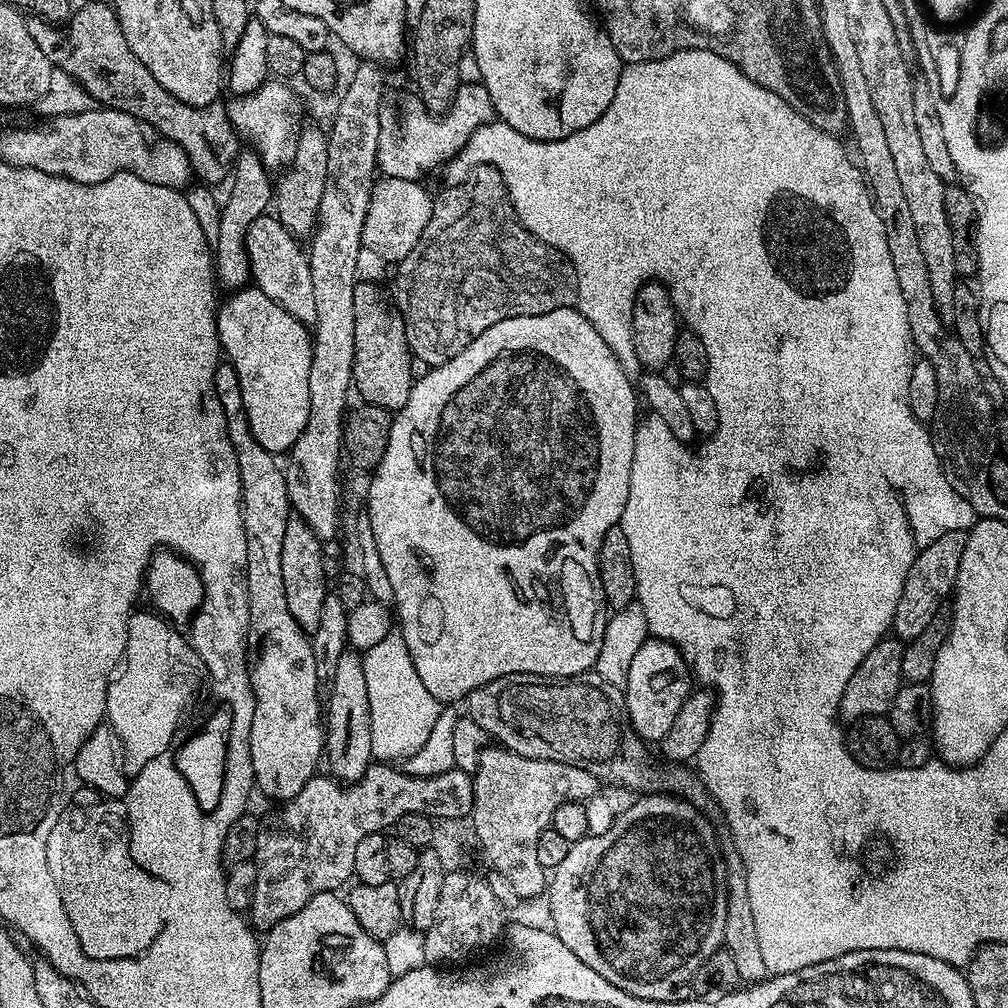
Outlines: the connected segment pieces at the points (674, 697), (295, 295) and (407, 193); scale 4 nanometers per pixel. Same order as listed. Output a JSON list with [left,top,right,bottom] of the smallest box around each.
[[622,638,693,742],[245,214,316,326],[363,176,433,262]]

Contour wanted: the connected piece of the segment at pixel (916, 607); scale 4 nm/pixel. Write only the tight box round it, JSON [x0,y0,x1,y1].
[891,532,967,642]

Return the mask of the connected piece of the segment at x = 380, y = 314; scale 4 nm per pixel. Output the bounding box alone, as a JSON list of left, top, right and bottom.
[352,283,414,414]

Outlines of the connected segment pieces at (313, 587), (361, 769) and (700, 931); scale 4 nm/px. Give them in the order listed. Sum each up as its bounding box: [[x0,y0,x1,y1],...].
[[282,518,330,632],[324,650,373,784],[546,794,728,1000]]

